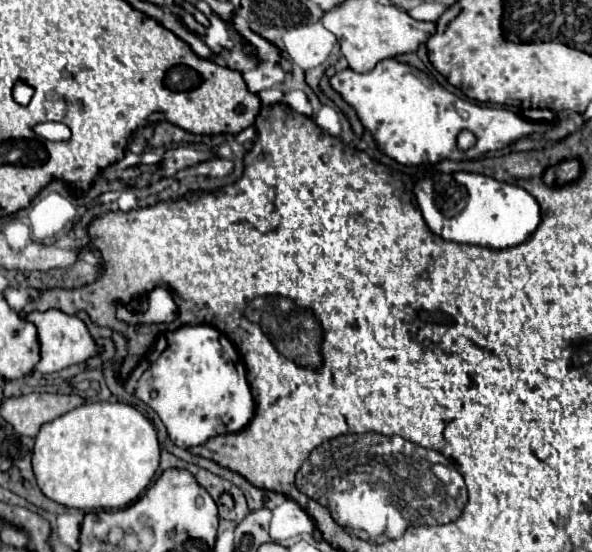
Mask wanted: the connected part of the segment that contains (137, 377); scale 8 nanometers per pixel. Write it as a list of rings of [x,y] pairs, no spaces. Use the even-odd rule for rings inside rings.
[[[183,326],[159,336],[155,350],[125,380],[125,390],[159,414],[171,442],[181,448],[245,428],[255,410],[239,350],[211,326]]]

